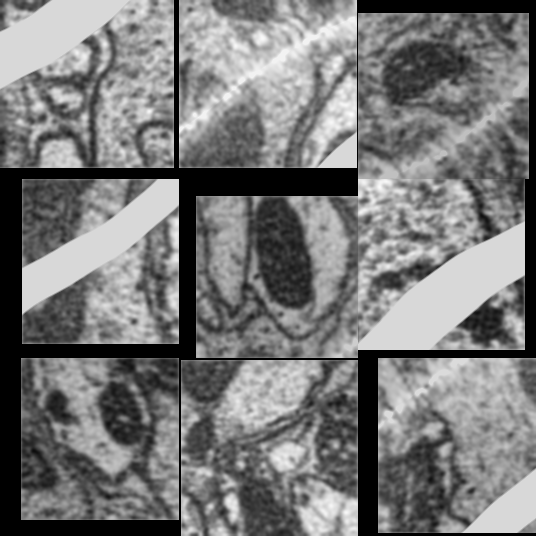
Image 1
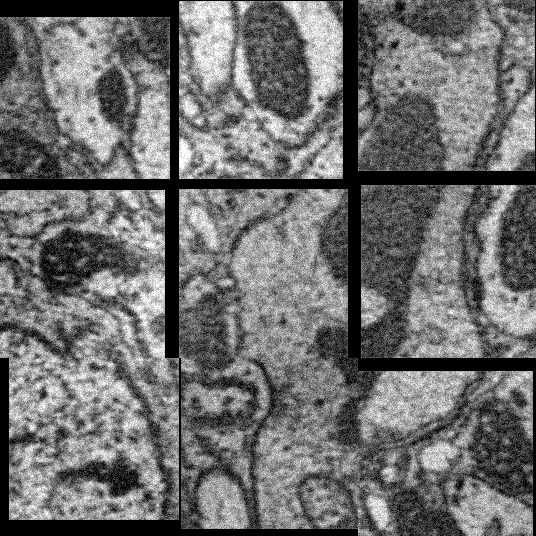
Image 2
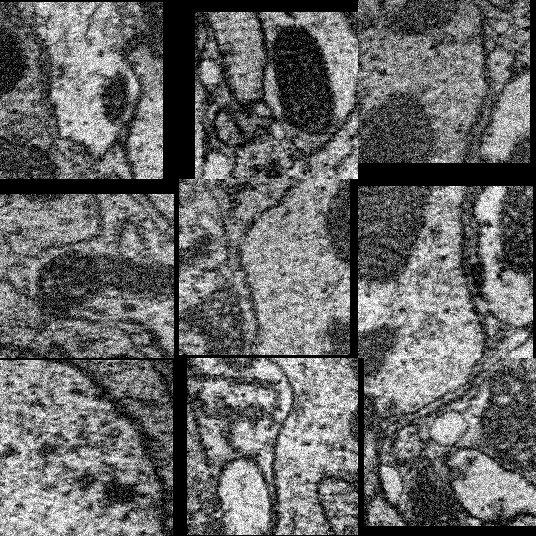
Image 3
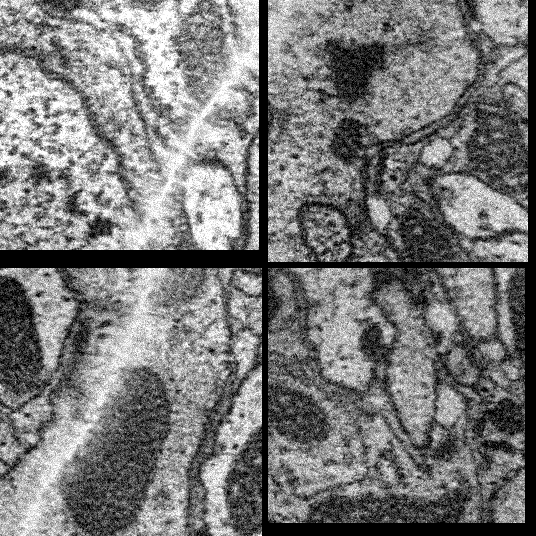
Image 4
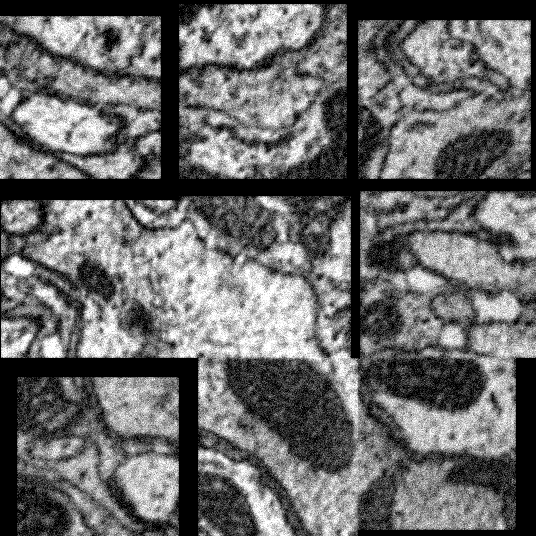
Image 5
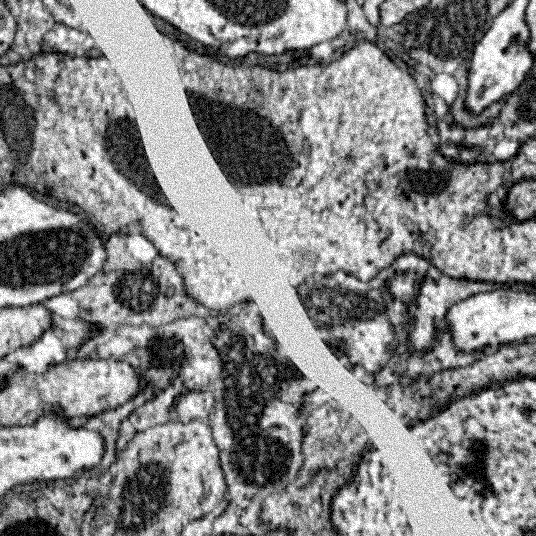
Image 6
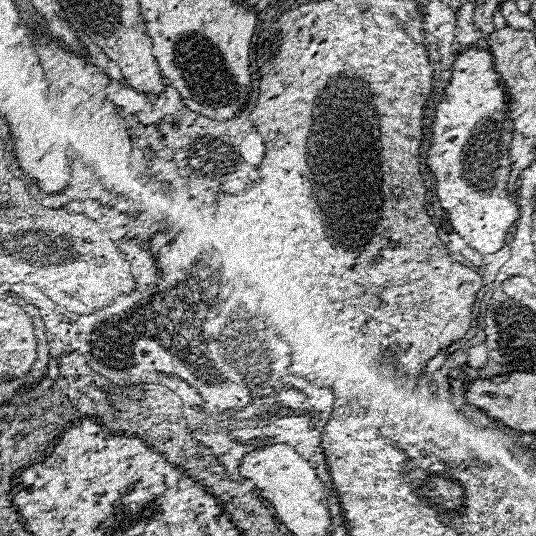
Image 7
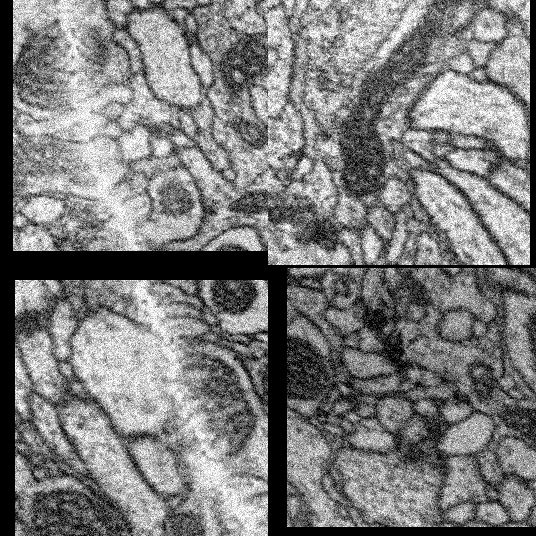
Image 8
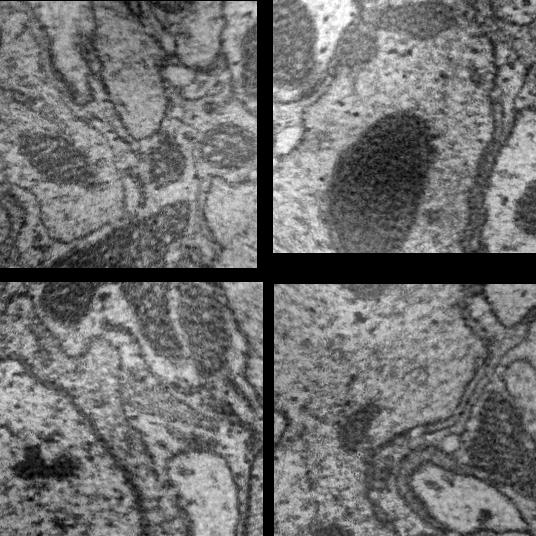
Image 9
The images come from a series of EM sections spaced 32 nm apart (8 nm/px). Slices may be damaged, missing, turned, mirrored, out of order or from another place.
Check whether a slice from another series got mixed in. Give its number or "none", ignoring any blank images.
8

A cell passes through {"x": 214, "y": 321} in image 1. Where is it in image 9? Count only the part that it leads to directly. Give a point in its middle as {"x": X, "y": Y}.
{"x": 198, "y": 89}

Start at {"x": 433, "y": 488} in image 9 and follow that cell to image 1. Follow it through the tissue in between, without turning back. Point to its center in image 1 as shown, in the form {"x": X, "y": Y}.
{"x": 333, "y": 521}

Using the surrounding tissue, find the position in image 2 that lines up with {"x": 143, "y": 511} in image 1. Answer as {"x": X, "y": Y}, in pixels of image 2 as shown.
{"x": 126, "y": 197}

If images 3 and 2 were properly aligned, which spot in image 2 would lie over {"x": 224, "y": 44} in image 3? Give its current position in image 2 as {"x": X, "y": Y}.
{"x": 188, "y": 23}

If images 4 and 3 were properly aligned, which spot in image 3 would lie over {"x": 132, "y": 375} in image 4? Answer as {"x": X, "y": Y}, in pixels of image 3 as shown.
{"x": 391, "y": 105}

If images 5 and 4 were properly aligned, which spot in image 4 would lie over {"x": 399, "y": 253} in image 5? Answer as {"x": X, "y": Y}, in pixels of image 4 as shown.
{"x": 434, "y": 433}

